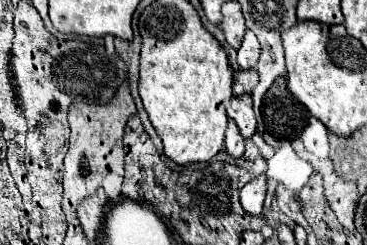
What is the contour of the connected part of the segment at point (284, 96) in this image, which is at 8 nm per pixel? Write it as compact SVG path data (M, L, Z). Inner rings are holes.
M287 73L271 83L265 93L265 103L253 109L259 123L259 135L275 149L285 139L297 139L309 121L309 111L287 89Z

